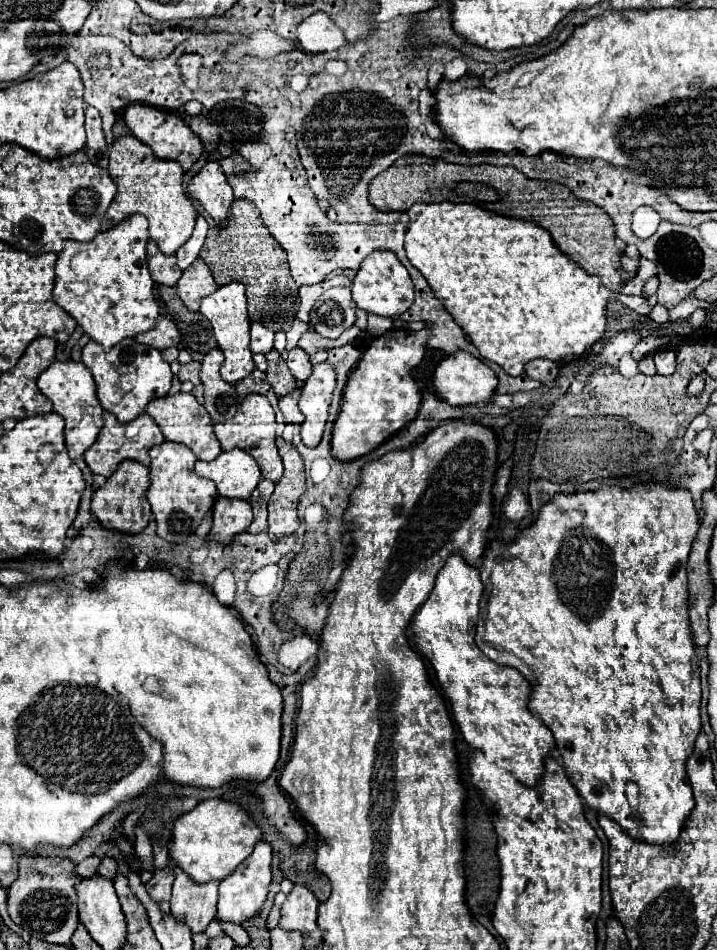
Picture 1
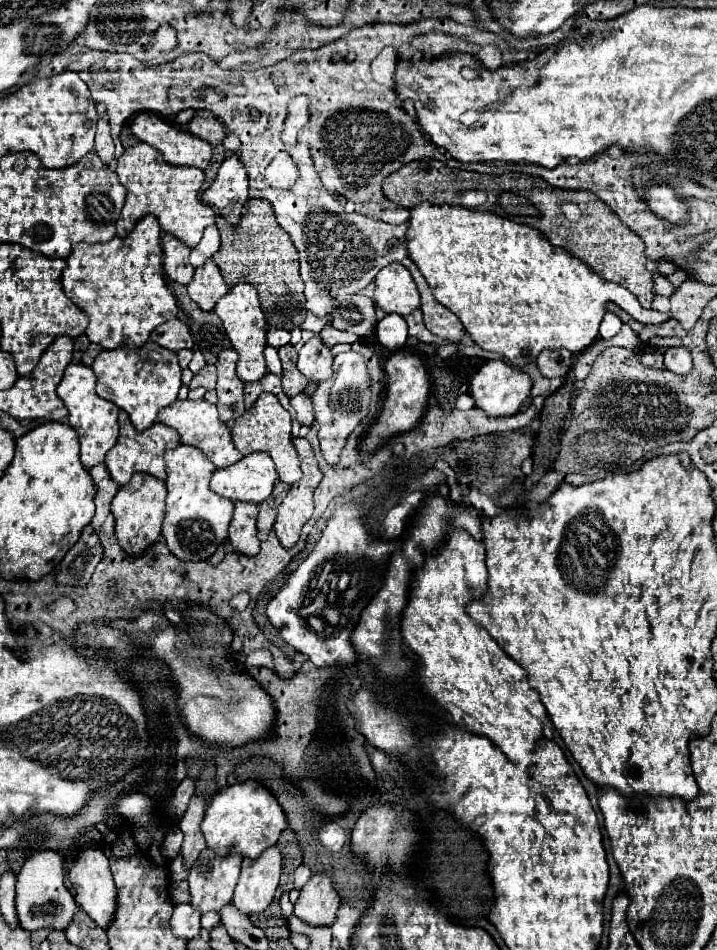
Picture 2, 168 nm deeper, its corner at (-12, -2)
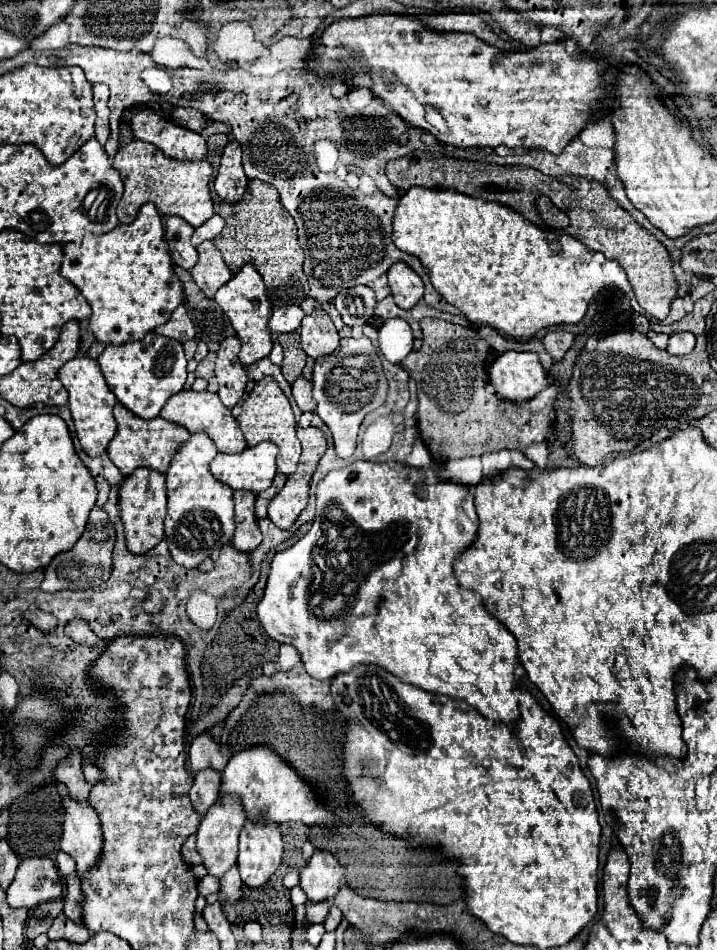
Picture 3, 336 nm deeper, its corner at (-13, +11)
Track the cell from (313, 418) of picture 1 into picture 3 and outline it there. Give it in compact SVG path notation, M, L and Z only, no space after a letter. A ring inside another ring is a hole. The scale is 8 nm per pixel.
M359 337L359 339L341 339L339 349L325 357L325 359L317 359L315 367L313 367L313 399L317 401L319 407L319 417L323 419L323 423L329 427L331 435L333 435L333 443L335 443L335 451L341 459L349 459L355 451L357 445L357 433L359 433L359 425L363 421L363 417L371 411L375 411L377 407L381 407L385 403L387 397L387 379L383 375L381 369L381 361L371 345L371 341L367 337Z

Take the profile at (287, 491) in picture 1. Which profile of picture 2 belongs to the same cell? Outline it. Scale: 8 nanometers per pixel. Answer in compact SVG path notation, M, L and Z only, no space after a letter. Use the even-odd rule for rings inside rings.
M294 438L294 446L300 454L304 476L292 484L288 496L278 508L278 516L274 522L274 534L284 548L292 548L298 542L300 530L310 520L314 510L312 494L322 480L322 472L318 468L318 460L310 442L304 438Z

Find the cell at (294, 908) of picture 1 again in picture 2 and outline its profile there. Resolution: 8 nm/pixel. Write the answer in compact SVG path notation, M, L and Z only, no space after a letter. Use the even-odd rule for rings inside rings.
M314 874L300 890L300 898L294 904L294 914L312 926L330 926L336 918L340 896L332 878Z

